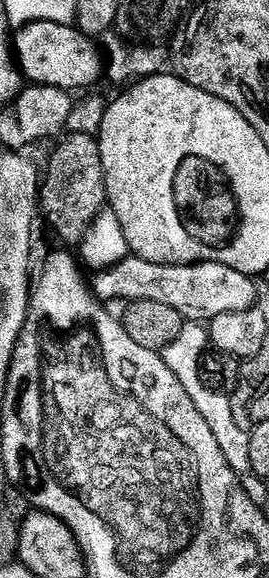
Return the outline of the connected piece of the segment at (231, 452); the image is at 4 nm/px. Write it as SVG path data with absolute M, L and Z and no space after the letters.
M186 321L175 340L161 352L161 355L166 366L168 366L168 370L179 380L183 390L191 398L192 404L199 410L205 422L211 428L224 458L229 462L229 467L236 471L239 476L245 476L251 471L249 460L250 433L240 429L239 424L235 423L235 416L231 410L228 395L215 392L202 381L201 361L208 346L208 329L202 323Z

